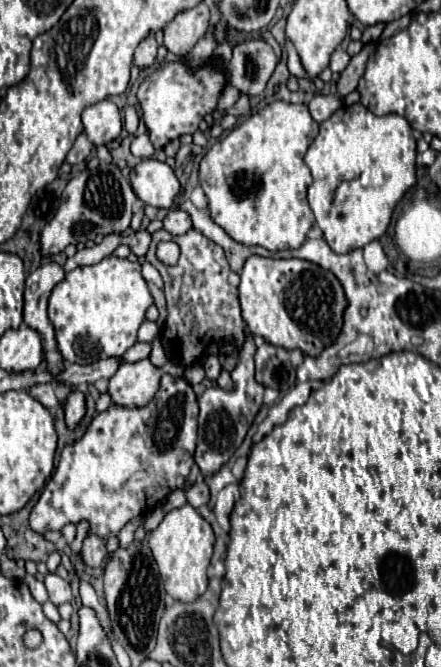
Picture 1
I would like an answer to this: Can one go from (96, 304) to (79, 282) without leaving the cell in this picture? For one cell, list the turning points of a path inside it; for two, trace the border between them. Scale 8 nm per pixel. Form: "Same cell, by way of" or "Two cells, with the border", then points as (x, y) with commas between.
Same cell, by way of (90, 290)

